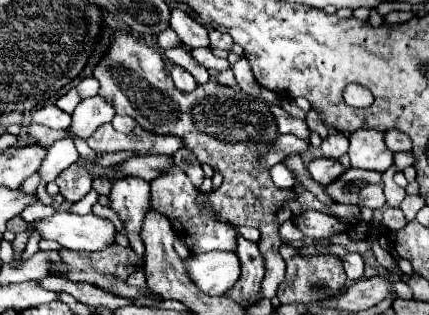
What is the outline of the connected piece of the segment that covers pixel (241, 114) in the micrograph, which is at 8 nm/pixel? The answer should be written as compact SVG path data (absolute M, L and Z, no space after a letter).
M119 30L111 34L111 44L99 64L93 68L93 76L99 80L99 96L103 96L117 114L135 118L147 132L153 134L177 134L185 140L185 146L193 150L199 162L209 164L223 174L221 188L202 193L201 206L209 206L217 220L233 226L255 226L261 230L259 248L265 258L265 278L261 282L259 296L273 298L277 286L285 276L285 262L279 254L281 238L275 222L277 208L291 198L297 198L293 190L279 190L271 182L269 172L257 166L261 154L265 154L277 136L277 124L267 106L255 102L239 88L221 86L209 80L197 86L193 94L185 94L175 88L171 76L165 74L161 54L149 46L143 46L131 34Z

